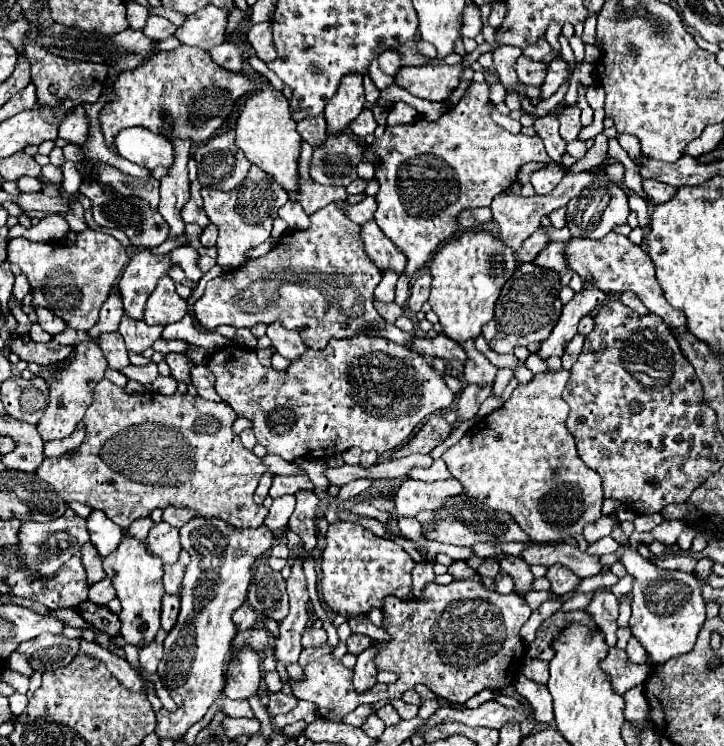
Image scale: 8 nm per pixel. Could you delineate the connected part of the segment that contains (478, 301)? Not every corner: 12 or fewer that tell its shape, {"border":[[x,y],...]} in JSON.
{"border":[[487,231],[431,263],[431,309],[453,341],[477,339],[515,269]]}

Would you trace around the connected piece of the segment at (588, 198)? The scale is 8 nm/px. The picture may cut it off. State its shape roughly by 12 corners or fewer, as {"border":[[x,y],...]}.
{"border":[[603,179],[567,205],[573,237],[603,239],[627,223],[625,191]]}

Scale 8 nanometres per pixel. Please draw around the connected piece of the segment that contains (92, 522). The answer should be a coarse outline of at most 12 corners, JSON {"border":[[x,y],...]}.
{"border":[[103,511],[87,519],[91,543],[107,557],[123,539]]}

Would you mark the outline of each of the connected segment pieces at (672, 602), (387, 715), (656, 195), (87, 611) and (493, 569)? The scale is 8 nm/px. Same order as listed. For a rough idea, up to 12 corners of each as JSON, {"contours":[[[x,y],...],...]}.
{"contours":[[[633,551],[629,621],[651,663],[689,653],[705,621],[695,575]],[[393,705],[377,709],[377,715],[387,727],[401,721]],[[643,181],[643,189],[655,205],[667,203],[677,187],[653,181]],[[81,603],[77,613],[95,629],[119,633],[119,617],[103,605]],[[489,557],[477,571],[481,577],[497,577],[501,569]]]}

